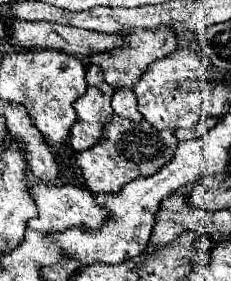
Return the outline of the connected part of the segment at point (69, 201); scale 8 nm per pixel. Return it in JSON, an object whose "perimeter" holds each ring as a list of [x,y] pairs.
{"perimeter":[[[39,182],[37,186],[31,188],[31,198],[37,204],[37,218],[31,218],[29,228],[39,230],[39,232],[55,232],[55,230],[67,230],[71,226],[89,226],[89,228],[99,228],[99,224],[107,218],[107,212],[95,204],[93,196],[89,190],[73,184],[45,184]]]}

